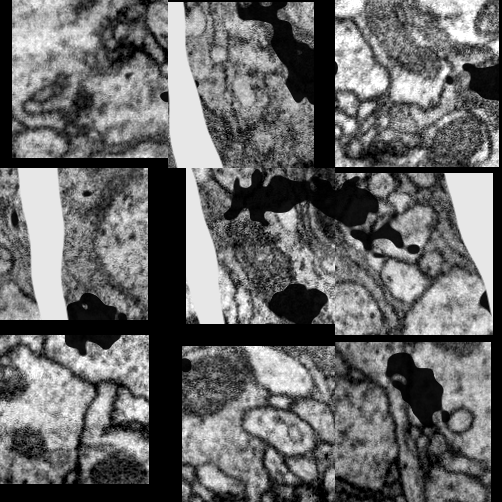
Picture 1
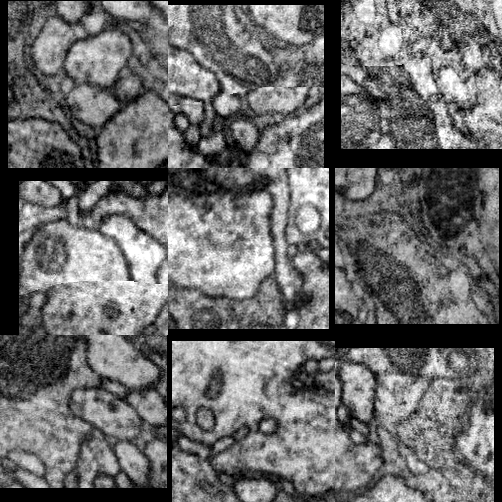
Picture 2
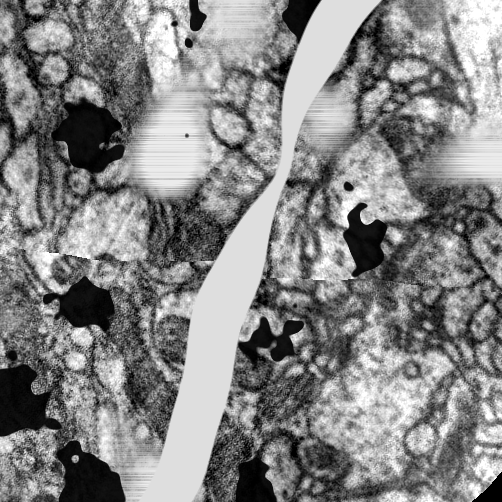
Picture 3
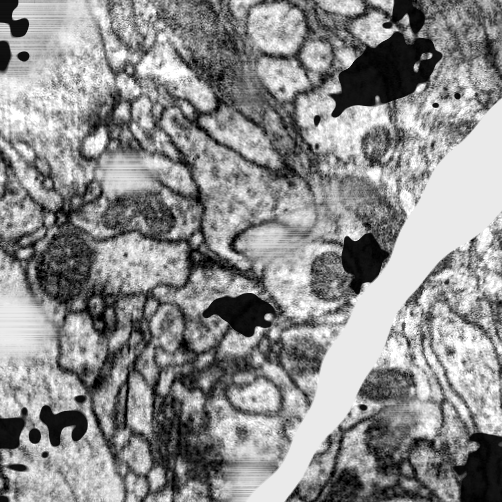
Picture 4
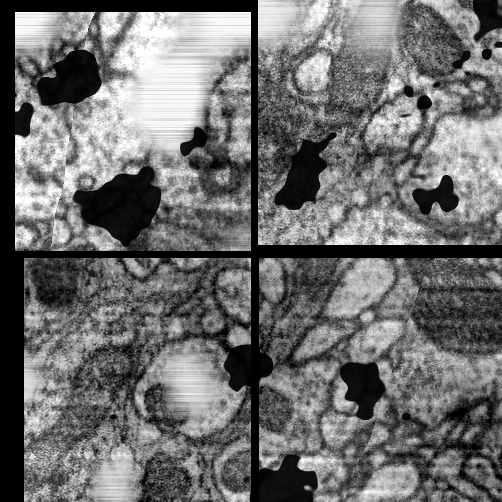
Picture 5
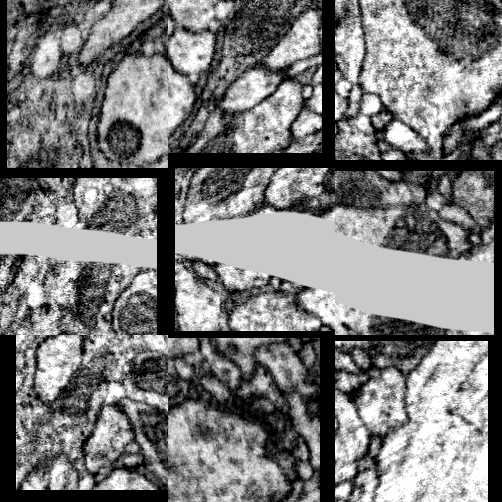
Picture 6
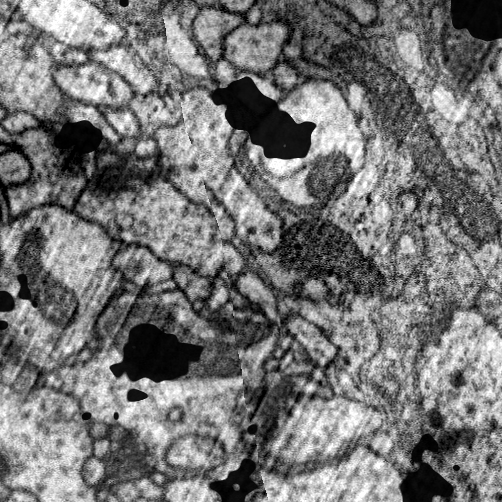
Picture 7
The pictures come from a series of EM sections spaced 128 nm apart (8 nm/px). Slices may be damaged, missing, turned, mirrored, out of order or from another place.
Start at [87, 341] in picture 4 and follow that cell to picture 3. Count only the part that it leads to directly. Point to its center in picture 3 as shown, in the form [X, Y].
[501, 254]

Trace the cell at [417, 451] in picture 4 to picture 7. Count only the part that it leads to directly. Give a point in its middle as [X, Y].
[318, 349]

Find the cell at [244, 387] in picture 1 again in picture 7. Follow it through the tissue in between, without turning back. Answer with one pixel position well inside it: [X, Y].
[18, 74]

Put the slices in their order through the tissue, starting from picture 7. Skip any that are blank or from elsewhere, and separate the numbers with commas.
7, 1, 2, 5, 3, 6, 4

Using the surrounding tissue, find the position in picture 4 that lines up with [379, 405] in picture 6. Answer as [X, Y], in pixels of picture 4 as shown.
[86, 365]

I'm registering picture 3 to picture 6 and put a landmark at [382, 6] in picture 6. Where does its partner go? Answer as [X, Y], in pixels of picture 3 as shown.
[178, 0]

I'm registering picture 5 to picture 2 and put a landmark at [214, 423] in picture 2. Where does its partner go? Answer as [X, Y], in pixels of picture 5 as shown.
[68, 196]

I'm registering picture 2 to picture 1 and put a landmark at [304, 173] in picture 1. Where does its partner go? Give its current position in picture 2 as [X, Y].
[414, 180]

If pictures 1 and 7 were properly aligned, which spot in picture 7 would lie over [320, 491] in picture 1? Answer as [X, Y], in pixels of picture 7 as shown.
[153, 155]

